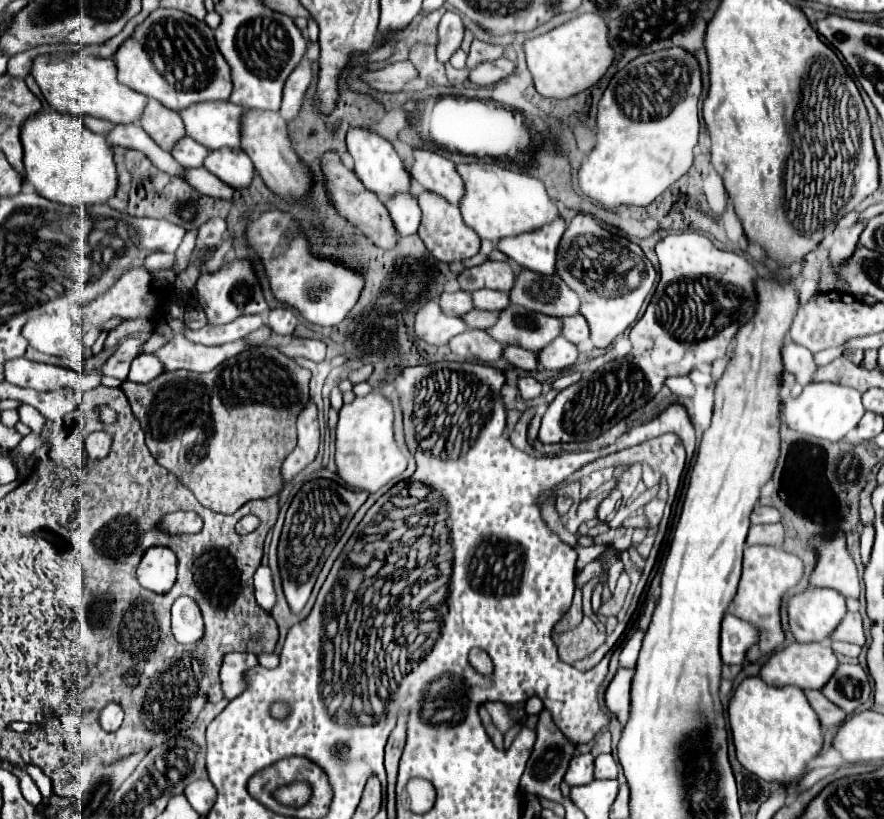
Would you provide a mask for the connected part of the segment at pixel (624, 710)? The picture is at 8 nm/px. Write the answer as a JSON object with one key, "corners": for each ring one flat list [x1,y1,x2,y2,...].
{"corners":[[620,667,604,691,606,709,618,719,620,725,626,725,630,711,630,683,634,669]]}

